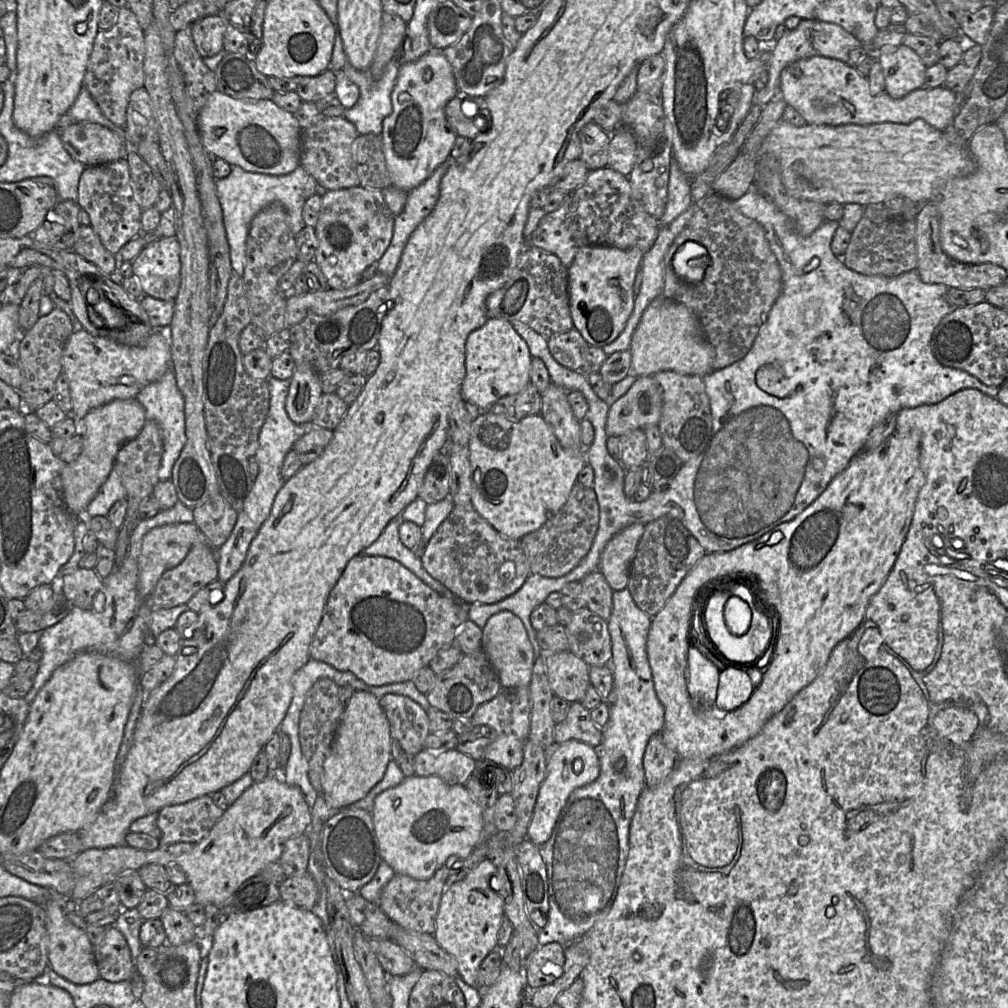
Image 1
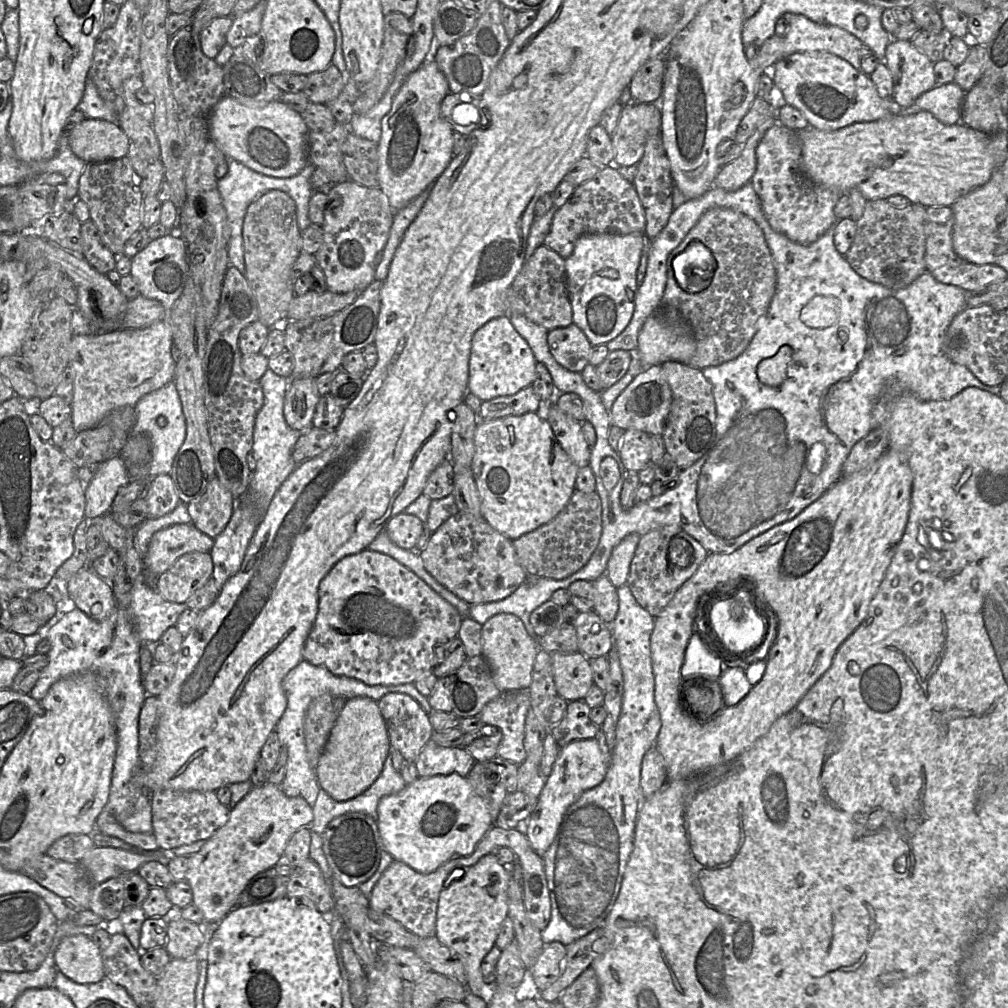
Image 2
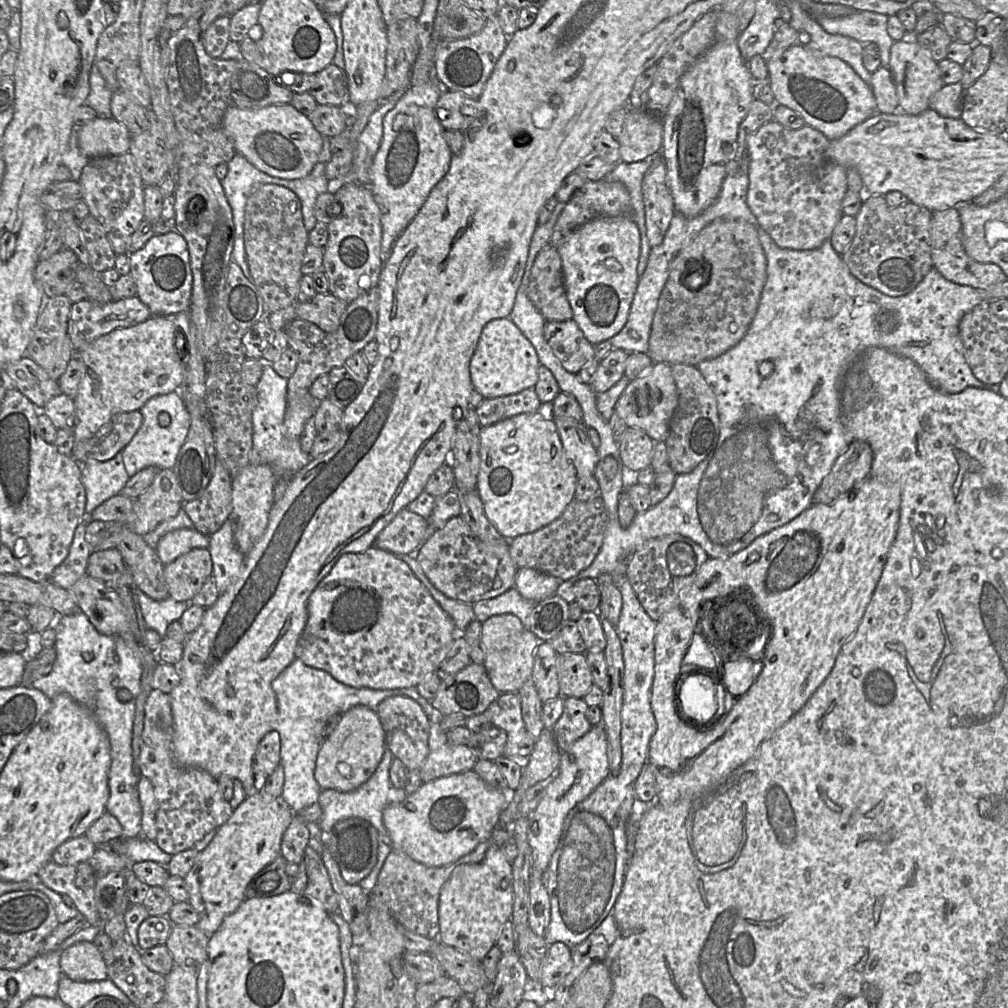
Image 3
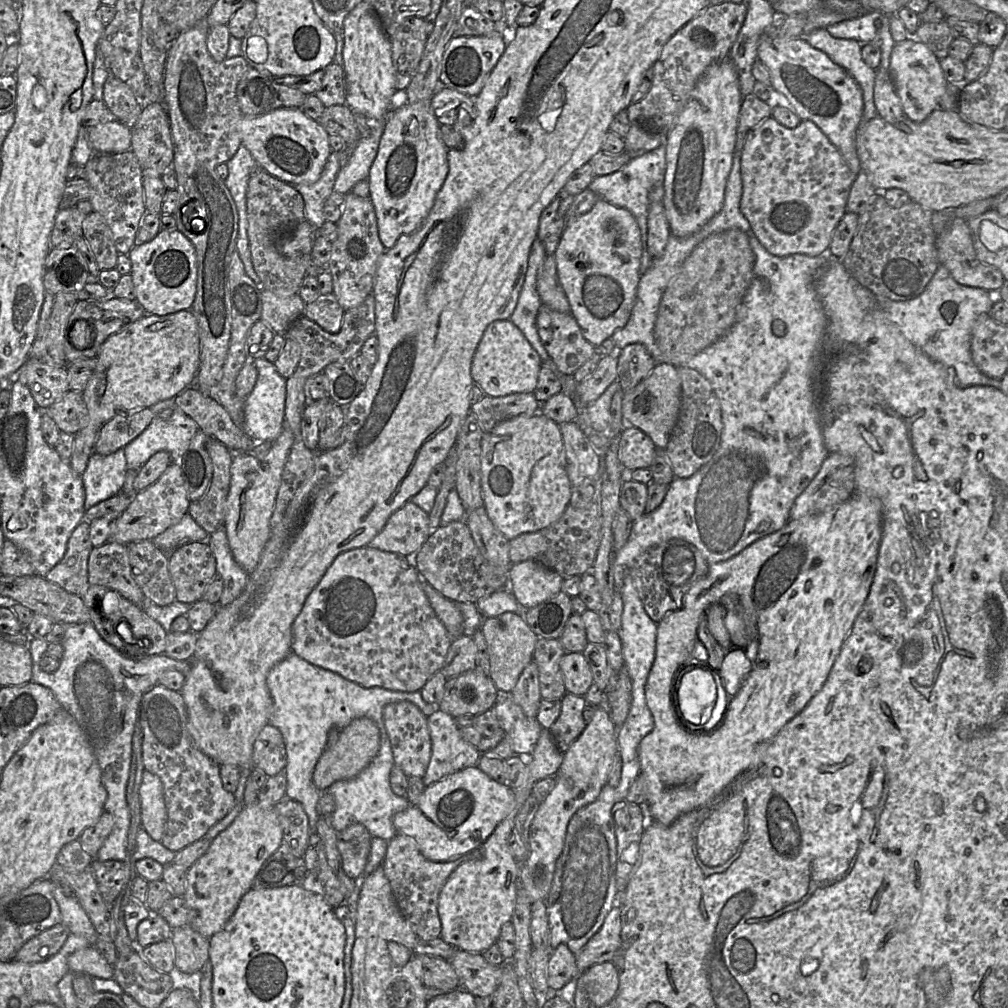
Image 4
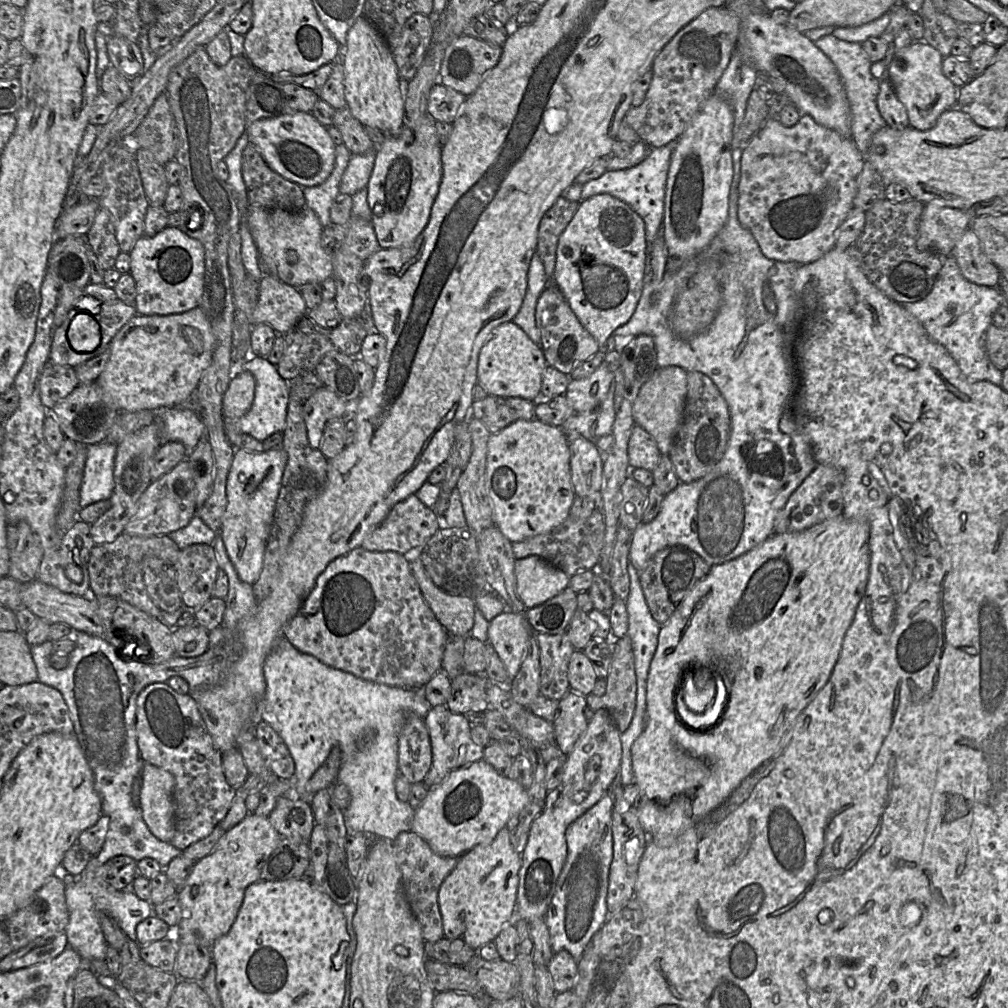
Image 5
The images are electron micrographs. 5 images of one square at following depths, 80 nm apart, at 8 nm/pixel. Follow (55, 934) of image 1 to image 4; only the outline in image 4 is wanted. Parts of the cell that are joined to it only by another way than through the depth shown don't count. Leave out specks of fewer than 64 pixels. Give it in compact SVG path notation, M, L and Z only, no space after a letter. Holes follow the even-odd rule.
M88 946L68 957L70 972L84 973L93 978L113 979L114 969L95 946Z

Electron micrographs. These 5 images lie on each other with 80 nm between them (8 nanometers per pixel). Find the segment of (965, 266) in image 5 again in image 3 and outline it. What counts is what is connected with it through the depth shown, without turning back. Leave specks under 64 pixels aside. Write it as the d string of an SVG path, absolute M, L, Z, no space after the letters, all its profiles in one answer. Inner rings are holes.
M951 207L933 212L930 234L933 267L949 281L979 290L986 290L991 285L1005 281L1007 276L998 265L980 263L968 256L963 247L961 230L962 224L958 208Z

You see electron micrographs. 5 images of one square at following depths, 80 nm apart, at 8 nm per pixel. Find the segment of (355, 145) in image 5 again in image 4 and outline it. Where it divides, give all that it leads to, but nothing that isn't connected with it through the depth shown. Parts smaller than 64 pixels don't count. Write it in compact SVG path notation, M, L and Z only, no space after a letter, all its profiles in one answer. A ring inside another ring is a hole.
M347 104L325 107L322 115L314 120L318 122L329 135L338 135L342 137L346 144L357 144L361 138L353 111Z

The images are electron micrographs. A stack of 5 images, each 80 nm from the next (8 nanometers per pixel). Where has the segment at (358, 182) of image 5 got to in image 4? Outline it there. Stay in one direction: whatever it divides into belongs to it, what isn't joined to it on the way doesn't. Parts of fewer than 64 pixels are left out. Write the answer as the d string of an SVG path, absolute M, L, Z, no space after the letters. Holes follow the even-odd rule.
M367 119L367 123L371 127L371 133L359 139L349 162L341 167L334 183L334 192L347 194L357 182L368 178L377 155L385 120Z

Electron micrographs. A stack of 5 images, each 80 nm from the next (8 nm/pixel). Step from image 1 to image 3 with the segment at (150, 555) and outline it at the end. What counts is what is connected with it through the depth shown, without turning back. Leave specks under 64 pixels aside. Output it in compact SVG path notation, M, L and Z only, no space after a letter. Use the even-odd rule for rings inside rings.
M195 528L174 530L160 539L155 550L161 562L167 566L192 549L208 549L209 538Z

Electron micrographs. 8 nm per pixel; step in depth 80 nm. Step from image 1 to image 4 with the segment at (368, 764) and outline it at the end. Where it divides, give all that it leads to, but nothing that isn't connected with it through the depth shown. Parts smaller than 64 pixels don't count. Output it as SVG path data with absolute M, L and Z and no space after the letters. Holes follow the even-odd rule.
M367 717L352 720L341 729L338 737L338 741L333 746L325 748L313 771L312 781L321 792L327 790L336 781L357 776L379 751L379 729L376 723Z

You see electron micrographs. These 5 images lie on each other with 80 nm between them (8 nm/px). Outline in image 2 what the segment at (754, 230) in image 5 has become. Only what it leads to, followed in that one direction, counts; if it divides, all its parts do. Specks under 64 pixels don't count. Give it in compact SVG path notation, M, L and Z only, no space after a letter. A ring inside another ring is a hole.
M776 123L766 131L756 148L756 170L750 183L771 227L793 242L810 245L838 221L834 207L841 194L815 183L805 174L799 130Z

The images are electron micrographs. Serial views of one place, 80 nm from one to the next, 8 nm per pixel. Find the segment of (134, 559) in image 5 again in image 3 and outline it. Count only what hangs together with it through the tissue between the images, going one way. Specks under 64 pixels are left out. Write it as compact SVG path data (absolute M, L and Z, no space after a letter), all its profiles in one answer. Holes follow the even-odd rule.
M111 548L92 552L88 561L87 574L115 590L119 587L120 577L127 569L120 551Z

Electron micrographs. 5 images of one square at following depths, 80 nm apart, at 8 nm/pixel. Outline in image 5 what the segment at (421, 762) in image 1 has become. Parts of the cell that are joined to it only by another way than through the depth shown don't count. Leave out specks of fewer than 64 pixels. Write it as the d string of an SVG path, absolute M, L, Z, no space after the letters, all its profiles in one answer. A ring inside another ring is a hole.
M436 706L428 711L423 720L429 732L432 750L431 767L423 780L427 788L439 784L452 771L483 759L484 747L472 740L472 725L465 715L453 713L446 706Z

